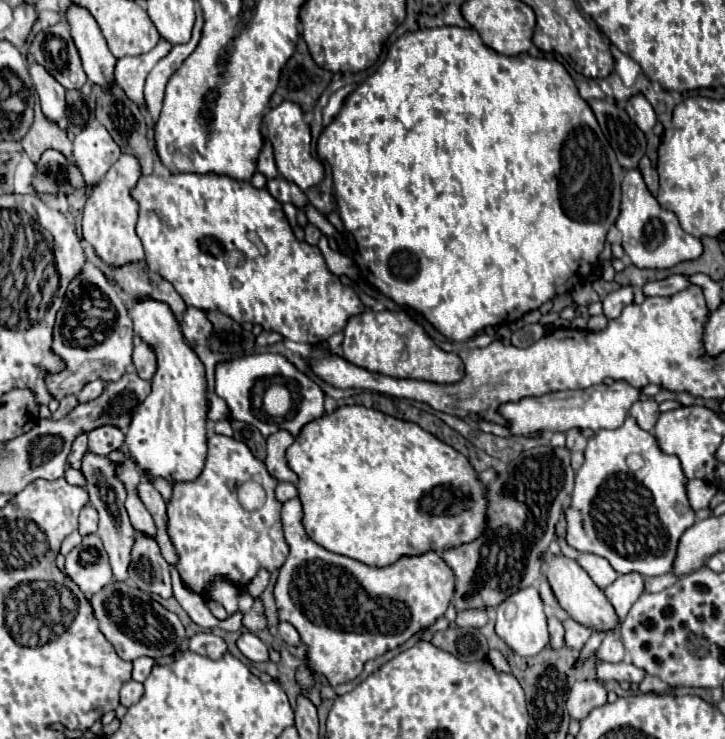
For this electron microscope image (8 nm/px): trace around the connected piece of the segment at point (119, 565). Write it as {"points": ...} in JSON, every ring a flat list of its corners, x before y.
{"points":[[84,452,82,456,82,474,86,478,86,492,90,494,90,504,98,510,100,514,100,528,98,534,104,542,104,548,110,556,110,566,114,572,114,578,118,582,126,582,128,580,128,564,130,564,130,550,134,544,134,528,128,520,126,508,124,508,124,500,126,500,126,490,124,484,120,482,114,462,108,456,96,456,92,452]]}

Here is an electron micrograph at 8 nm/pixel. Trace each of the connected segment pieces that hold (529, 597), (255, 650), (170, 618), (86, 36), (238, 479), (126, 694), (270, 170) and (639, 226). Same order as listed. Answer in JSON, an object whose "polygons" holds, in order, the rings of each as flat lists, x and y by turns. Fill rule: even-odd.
{"polygons":[[[528,586,504,600,500,608,496,608,496,634,518,654,518,656,536,656,548,644,548,628,546,614,542,608,540,594,534,586]],[[244,632,236,640,236,646,252,662,264,662,264,660,268,660,268,648,266,648,266,644,258,636,254,636,252,632]],[[108,584,100,594,90,598,90,604,100,624,100,632,122,660,132,662,140,656,162,658,174,654,178,648,186,650,188,646,188,636,178,616,164,606,138,606,138,590,122,590,122,584]],[[70,4,66,10,66,22,88,80,106,88,110,82,114,82,116,58,108,50,94,16,86,8]],[[210,434,204,472,194,482,174,484,174,494,168,502,168,534,180,556,180,578,190,590,202,594,218,574,244,588,260,568,270,572,284,564,288,544,280,524,280,502,274,498,276,484,264,462,254,458,244,442],[246,480,254,480,266,490,266,504,260,510,248,512,238,502,236,488]],[[128,680,120,690,120,704,128,708,128,706,136,704,142,694,144,694,144,686,140,682,136,682,136,680]],[[264,136,264,146,258,154,258,170,266,176,266,178,276,178,278,170,274,164,274,156,272,156,272,144,268,142,268,138]],[[628,170,622,182,622,200,616,228,622,234,624,252,638,268,672,268,678,262,696,260,702,254,702,242,694,236,688,236,672,212,660,208,658,200,648,192,638,170]]]}

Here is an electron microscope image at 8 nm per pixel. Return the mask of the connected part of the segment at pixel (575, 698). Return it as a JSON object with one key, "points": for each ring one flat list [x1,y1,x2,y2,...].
{"points":[[598,680,576,682,568,694,568,714,574,720,582,720,592,708,606,704,606,688]]}

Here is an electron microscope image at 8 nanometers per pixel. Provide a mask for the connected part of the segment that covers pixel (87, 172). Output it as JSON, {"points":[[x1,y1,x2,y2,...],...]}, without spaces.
{"points":[[92,124,76,136,72,154,80,172,84,174,84,180,90,184,90,192,94,184,98,184,108,172,108,168,120,158,120,148,102,124]]}

